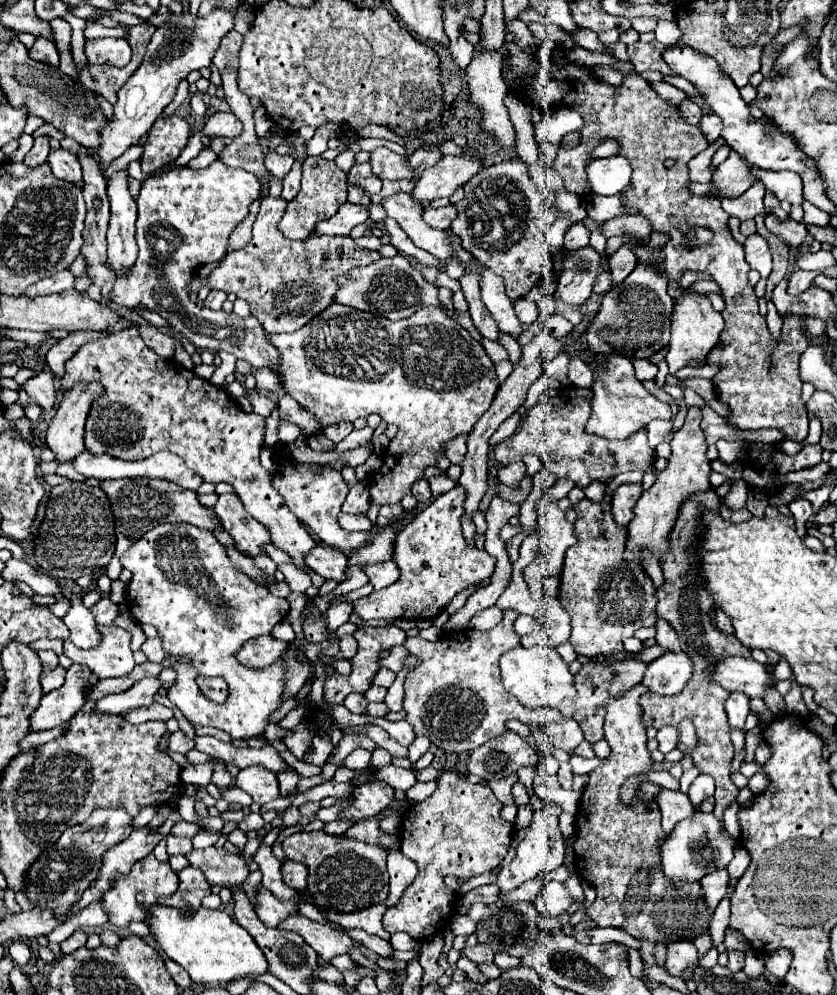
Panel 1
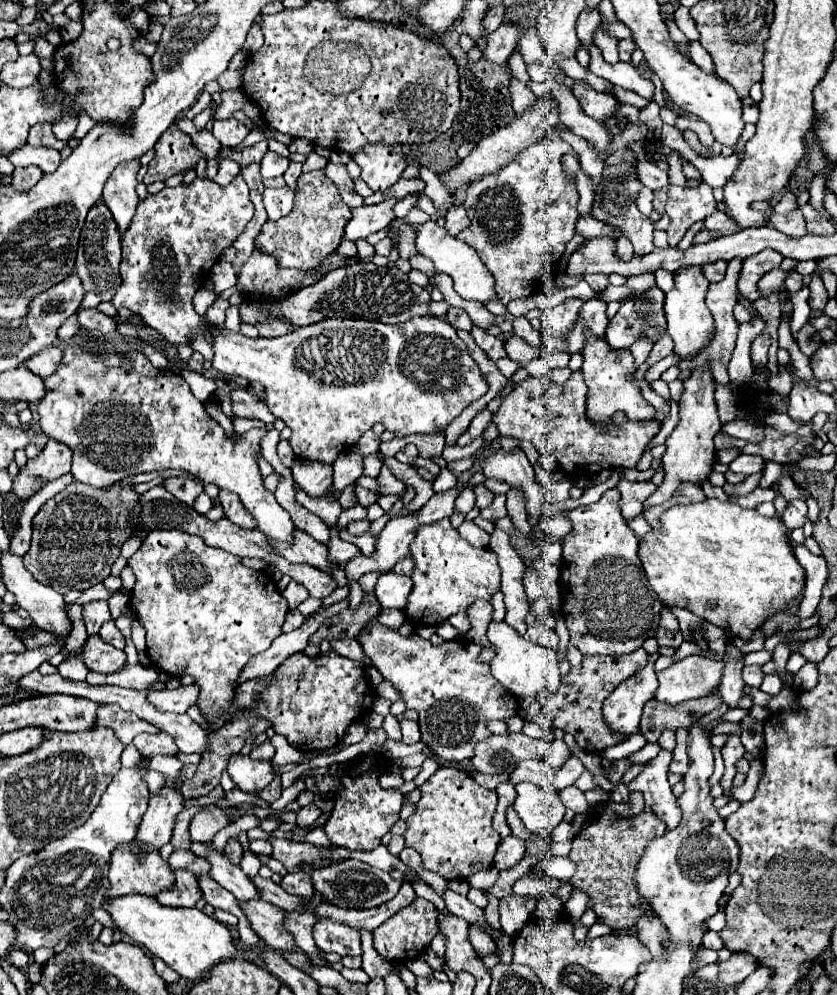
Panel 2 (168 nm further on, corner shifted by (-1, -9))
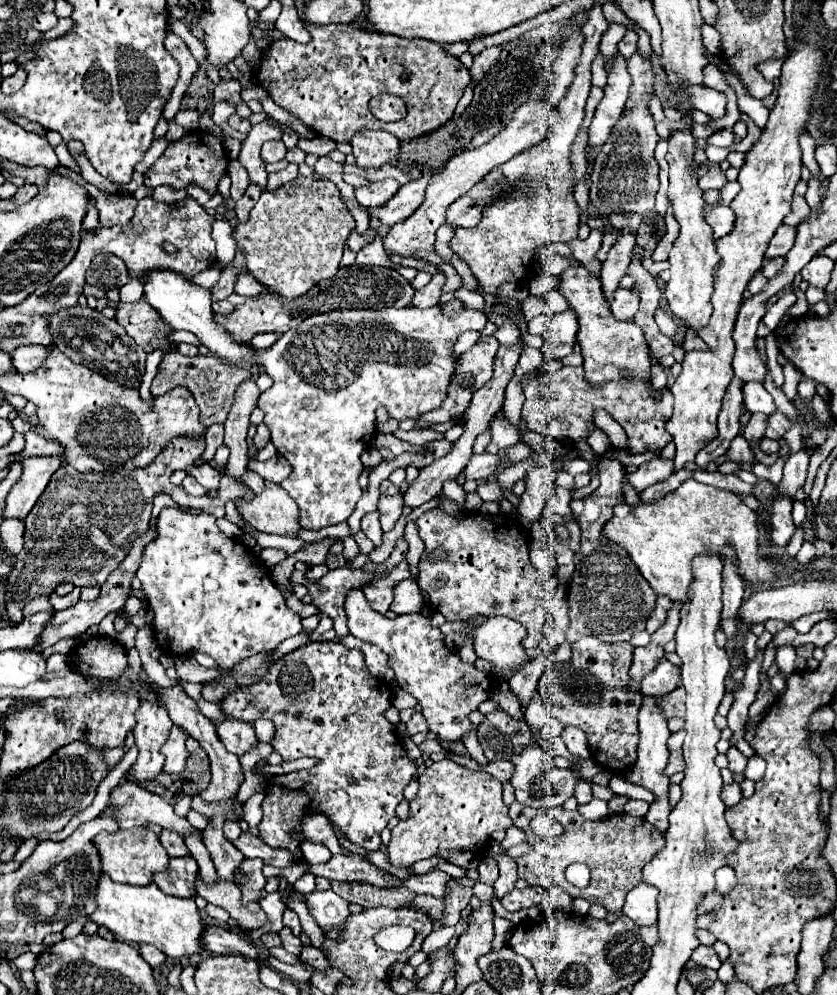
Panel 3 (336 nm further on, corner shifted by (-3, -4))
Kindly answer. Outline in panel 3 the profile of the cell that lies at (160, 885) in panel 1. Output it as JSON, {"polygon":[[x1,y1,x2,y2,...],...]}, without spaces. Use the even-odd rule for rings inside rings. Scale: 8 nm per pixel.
{"polygon":[[132,828,132,830,118,830,116,834,98,834,98,850,102,854,102,870,114,882,132,884,132,886,146,886,152,882,156,872,164,872,170,858,162,848,158,836,148,828]]}

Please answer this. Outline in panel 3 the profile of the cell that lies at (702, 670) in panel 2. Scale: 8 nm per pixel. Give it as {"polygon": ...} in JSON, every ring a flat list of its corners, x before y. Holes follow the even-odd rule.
{"polygon":[[662,658,658,668,650,676,646,676,646,680,642,680,640,694,642,696,664,696,664,694,670,694,672,690,678,688,680,678,682,678,682,670,678,666,674,666,672,662,668,662,666,658]]}

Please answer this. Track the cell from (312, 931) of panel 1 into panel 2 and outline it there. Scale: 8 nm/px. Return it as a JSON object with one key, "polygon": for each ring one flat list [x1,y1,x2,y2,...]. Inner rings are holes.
{"polygon":[[248,901,248,905,240,905,244,909,248,923,252,925,252,931,272,949,278,951,294,951,296,943,292,935,284,929,284,911,276,909,276,905,270,905,266,901]]}

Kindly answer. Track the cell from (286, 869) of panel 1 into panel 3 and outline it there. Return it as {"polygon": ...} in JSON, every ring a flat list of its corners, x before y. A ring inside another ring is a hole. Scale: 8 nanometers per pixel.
{"polygon":[[306,872,304,876,300,876,300,878,294,882,294,888,296,888,298,892,302,892,302,894,314,892,314,874]]}

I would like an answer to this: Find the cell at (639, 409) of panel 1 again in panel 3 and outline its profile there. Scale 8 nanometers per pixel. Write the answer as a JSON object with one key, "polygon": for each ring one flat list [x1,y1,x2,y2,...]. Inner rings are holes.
{"polygon":[[570,266,562,272,560,280,560,294,568,300,568,304,578,314,578,344,582,348,584,356,584,370,586,380,590,386,598,388,610,380,622,380,622,378,636,378,636,380,650,380,650,356,648,356,648,344,644,340,642,328,634,322,620,322,612,316,610,306,604,300,600,280,590,276,586,268,582,266],[622,370,628,372,628,376,622,374]]}

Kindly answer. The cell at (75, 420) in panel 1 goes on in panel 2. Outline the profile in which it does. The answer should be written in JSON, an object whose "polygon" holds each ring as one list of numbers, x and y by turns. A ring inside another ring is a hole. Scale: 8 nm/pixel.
{"polygon":[[48,439,42,453,36,459,28,459,28,463,20,467,18,475,14,477,12,493,16,495,18,503,28,501,46,483,70,473,70,463,72,451,66,445]]}

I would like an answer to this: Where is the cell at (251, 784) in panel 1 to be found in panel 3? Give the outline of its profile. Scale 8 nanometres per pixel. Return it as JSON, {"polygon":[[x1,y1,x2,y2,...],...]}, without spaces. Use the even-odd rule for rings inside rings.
{"polygon":[[226,716,226,722,216,724,216,728,218,728,218,738,224,742,228,752,236,756,244,756,258,744,254,726,248,722,240,722,240,720]]}

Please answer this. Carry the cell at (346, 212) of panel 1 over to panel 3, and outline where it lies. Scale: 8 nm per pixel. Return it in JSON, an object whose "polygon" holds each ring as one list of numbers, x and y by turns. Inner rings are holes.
{"polygon":[[428,172,428,176,418,178,418,180,412,180,412,182,404,184,404,186,400,186,400,190,384,206,370,208,368,210,370,218,378,218,386,226,394,226,396,222,406,220,422,204,426,184,430,182,432,176,434,174]]}

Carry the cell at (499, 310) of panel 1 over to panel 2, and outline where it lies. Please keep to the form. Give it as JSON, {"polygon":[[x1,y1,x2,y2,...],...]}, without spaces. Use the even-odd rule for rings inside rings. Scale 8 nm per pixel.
{"polygon":[[428,221,424,225,414,225,414,229,418,231,418,237,416,237,418,253,432,259,432,263,436,265,438,271,450,275,454,279,454,289,464,299,474,299,474,301,480,301,480,303,484,303,488,299,496,299,496,293,492,289,492,275,488,273,488,269,480,261,478,253,470,245,464,245,456,237,448,235,446,229,436,225,436,221]]}

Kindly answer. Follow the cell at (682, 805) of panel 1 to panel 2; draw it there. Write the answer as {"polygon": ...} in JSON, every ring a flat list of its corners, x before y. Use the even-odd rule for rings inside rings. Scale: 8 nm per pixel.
{"polygon":[[660,749,660,753,646,763,642,773,628,783,628,789,642,793,644,803,652,809,652,813,660,821,664,821,668,829,674,829,680,823,680,809,676,805,676,797,672,795,668,783,670,761,672,761,672,753]]}

